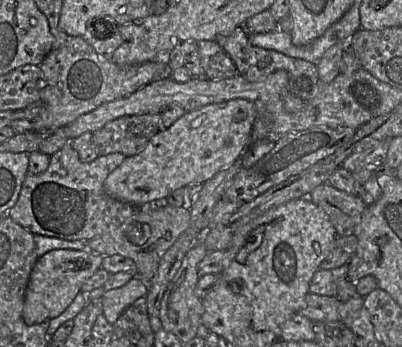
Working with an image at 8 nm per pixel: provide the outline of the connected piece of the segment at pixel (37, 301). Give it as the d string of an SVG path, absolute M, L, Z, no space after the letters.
M55 249L38 257L26 289L23 321L30 326L59 316L72 303L83 284L102 267L102 260L102 255L72 249Z

